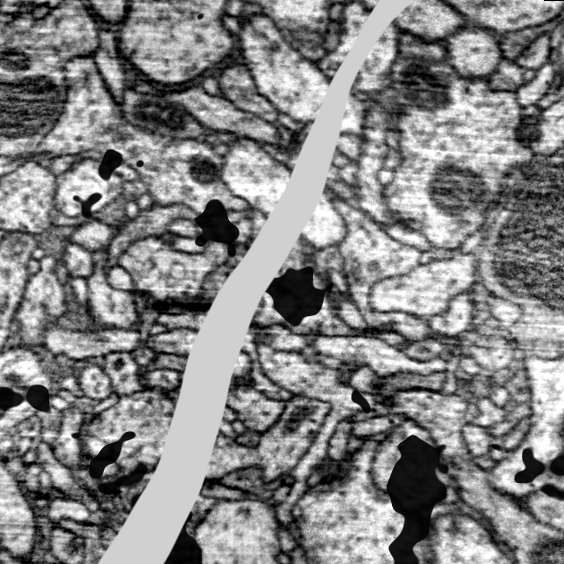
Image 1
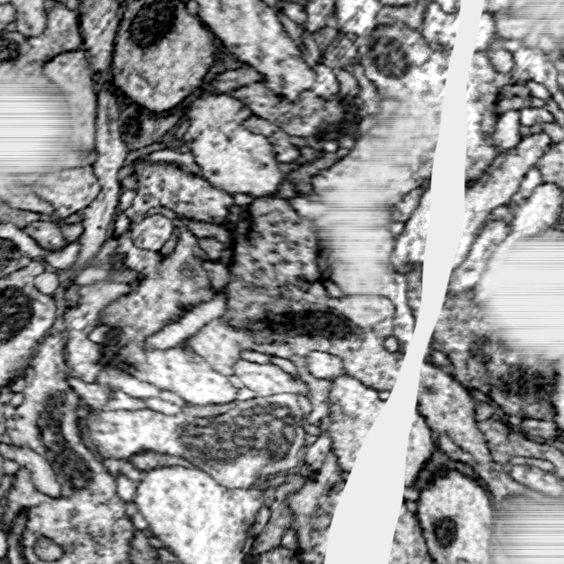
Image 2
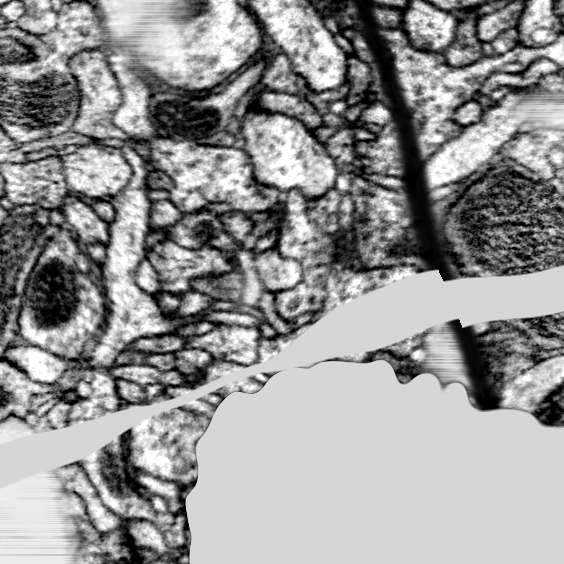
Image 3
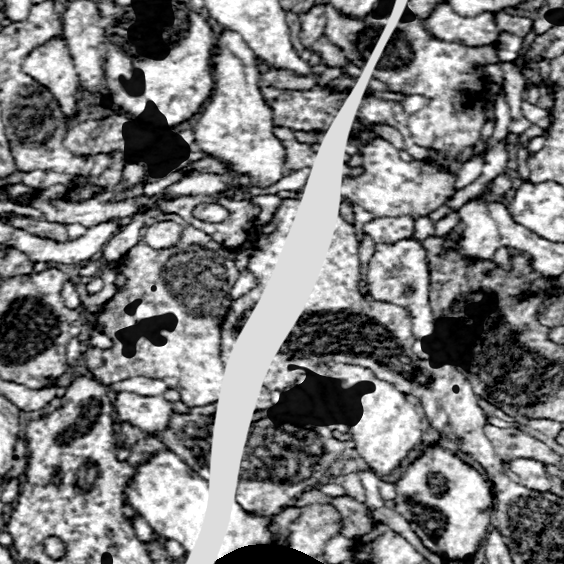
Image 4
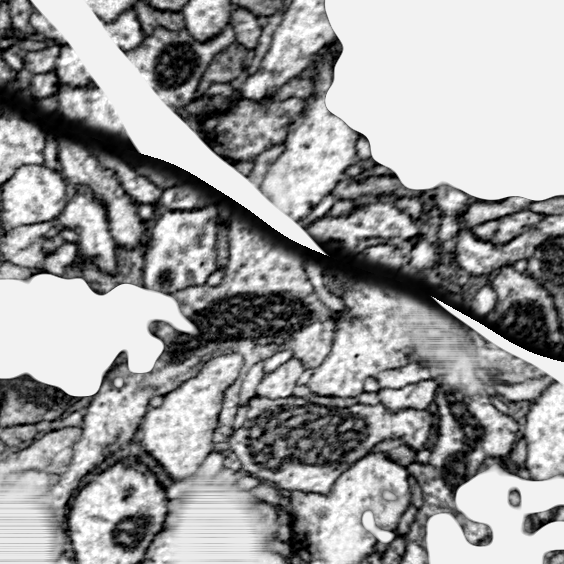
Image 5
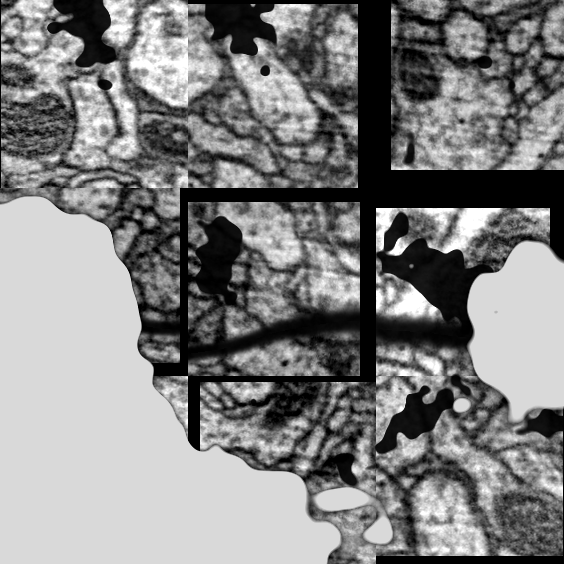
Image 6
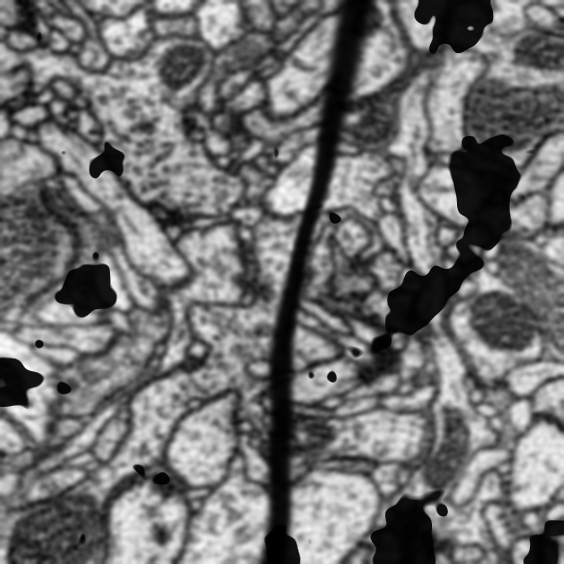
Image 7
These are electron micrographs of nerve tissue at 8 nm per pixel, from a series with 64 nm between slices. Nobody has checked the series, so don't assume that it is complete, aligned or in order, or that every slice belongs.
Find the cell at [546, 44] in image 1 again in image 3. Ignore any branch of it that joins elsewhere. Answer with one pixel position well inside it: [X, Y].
[494, 25]

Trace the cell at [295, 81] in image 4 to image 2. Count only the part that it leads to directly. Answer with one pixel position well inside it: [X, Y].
[221, 84]

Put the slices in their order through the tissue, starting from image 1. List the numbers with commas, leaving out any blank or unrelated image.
1, 6, 3, 7, 2, 5, 4

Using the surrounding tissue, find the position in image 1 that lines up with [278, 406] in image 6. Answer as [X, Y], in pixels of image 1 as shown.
[280, 428]

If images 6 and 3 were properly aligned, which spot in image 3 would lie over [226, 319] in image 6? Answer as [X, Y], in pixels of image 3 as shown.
[260, 275]

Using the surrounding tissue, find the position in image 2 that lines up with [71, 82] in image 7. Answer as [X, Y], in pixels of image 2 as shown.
[521, 83]

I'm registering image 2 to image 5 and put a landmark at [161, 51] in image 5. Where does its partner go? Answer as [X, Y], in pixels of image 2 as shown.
[398, 38]

